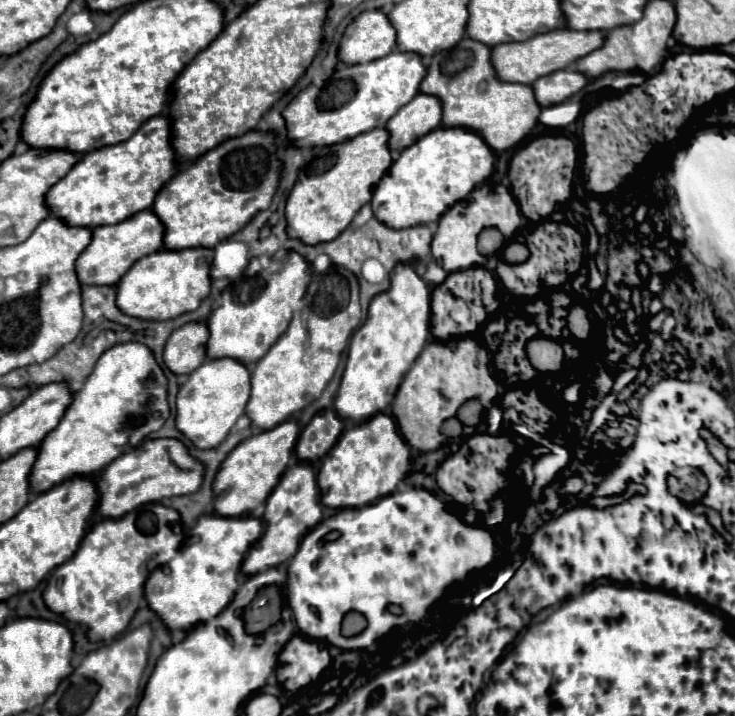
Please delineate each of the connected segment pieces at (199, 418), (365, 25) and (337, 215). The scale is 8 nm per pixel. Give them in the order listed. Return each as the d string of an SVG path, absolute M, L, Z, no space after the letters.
M221 357L209 359L197 367L189 379L181 385L177 395L177 429L191 439L199 449L217 447L237 419L245 413L251 395L251 373L249 367L237 359Z
M363 11L345 31L339 47L339 61L367 63L389 55L397 47L397 31L389 17L379 11Z
M373 129L337 145L313 149L311 159L301 167L299 179L285 205L289 235L309 245L335 239L353 221L357 211L371 201L375 185L391 163L393 157L387 129Z

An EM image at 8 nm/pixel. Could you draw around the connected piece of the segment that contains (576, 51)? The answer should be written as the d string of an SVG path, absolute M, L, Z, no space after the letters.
M569 27L549 31L535 35L533 39L527 39L525 43L503 43L493 47L493 67L499 75L499 79L505 79L509 83L533 83L535 79L549 75L559 69L573 67L575 61L581 57L593 53L595 49L603 47L605 33L603 31L575 31Z

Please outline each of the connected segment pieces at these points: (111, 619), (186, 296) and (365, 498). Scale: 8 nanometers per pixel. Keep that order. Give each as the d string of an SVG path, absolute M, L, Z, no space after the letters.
M157 503L157 531L151 535L141 533L135 519L137 515L131 511L119 519L93 523L77 553L51 573L43 593L51 611L87 625L91 641L109 641L127 629L143 599L143 585L149 573L169 561L185 539L181 517L173 507Z
M189 247L181 251L155 251L137 263L117 283L117 305L127 315L139 319L167 321L187 311L195 311L211 291L213 249Z
M377 413L351 429L347 429L335 447L323 459L317 473L317 483L321 487L321 501L327 507L363 507L375 503L377 499L393 493L399 481L411 469L411 449L401 437L397 423L391 415Z

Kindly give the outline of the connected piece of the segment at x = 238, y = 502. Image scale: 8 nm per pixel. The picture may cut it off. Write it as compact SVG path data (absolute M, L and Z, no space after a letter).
M289 419L289 421L279 423L273 429L259 431L251 435L249 439L241 441L229 453L229 457L221 465L213 483L213 491L217 495L217 503L215 503L217 515L241 517L241 515L249 515L261 509L265 501L269 499L271 491L275 489L275 485L279 483L289 461L293 459L299 433L301 433L299 423L295 419Z

